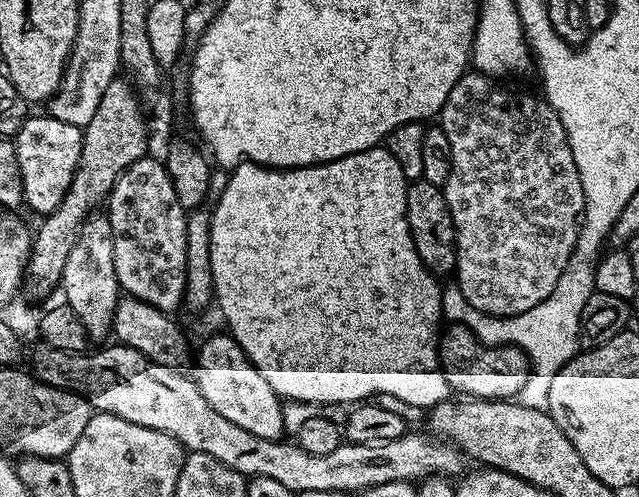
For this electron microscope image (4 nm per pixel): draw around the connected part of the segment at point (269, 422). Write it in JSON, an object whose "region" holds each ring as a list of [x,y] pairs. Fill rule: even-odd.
{"region":[[[231,334],[212,336],[200,348],[196,356],[194,379],[202,398],[227,418],[234,426],[242,426],[249,434],[267,440],[281,439],[285,434],[286,416],[282,411],[281,397],[277,396],[274,386],[262,378],[262,374],[248,360],[248,355],[238,346]]]}

